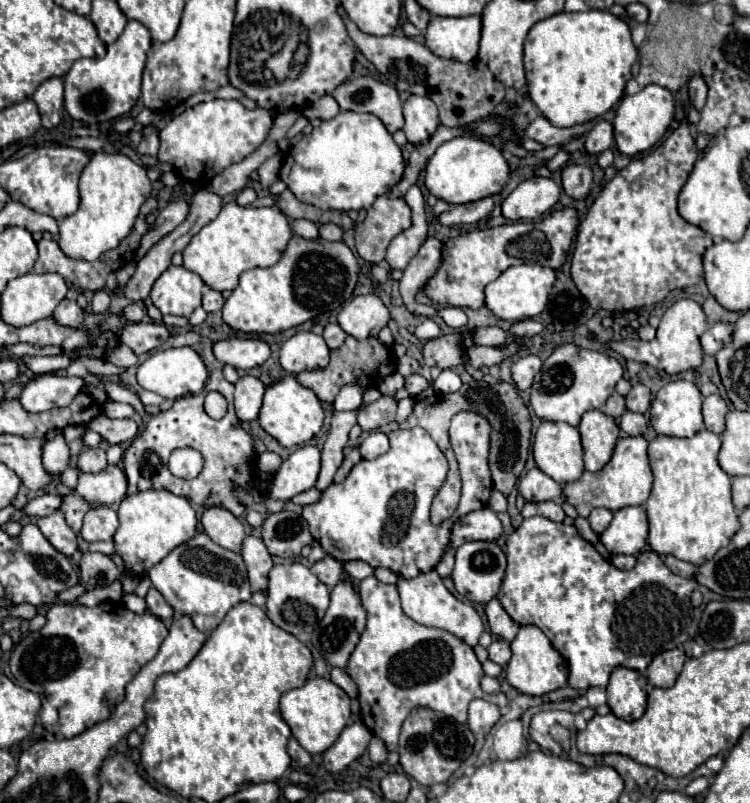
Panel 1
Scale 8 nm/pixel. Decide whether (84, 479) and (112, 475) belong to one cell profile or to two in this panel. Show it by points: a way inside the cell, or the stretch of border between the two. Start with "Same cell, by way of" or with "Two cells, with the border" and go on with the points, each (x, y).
Same cell, by way of (98, 480)

